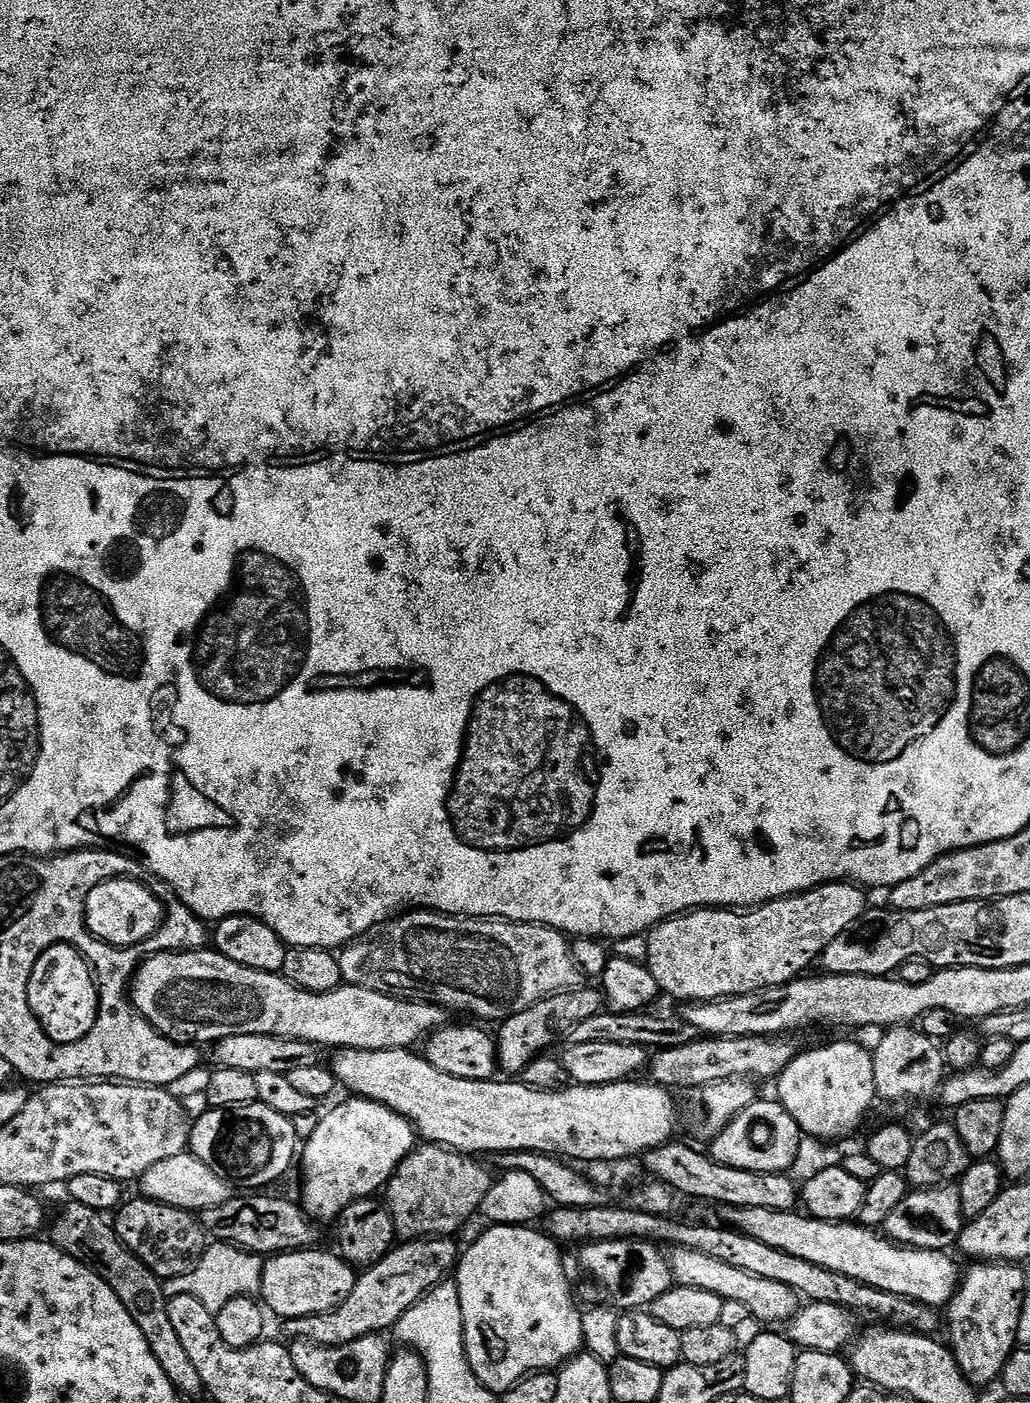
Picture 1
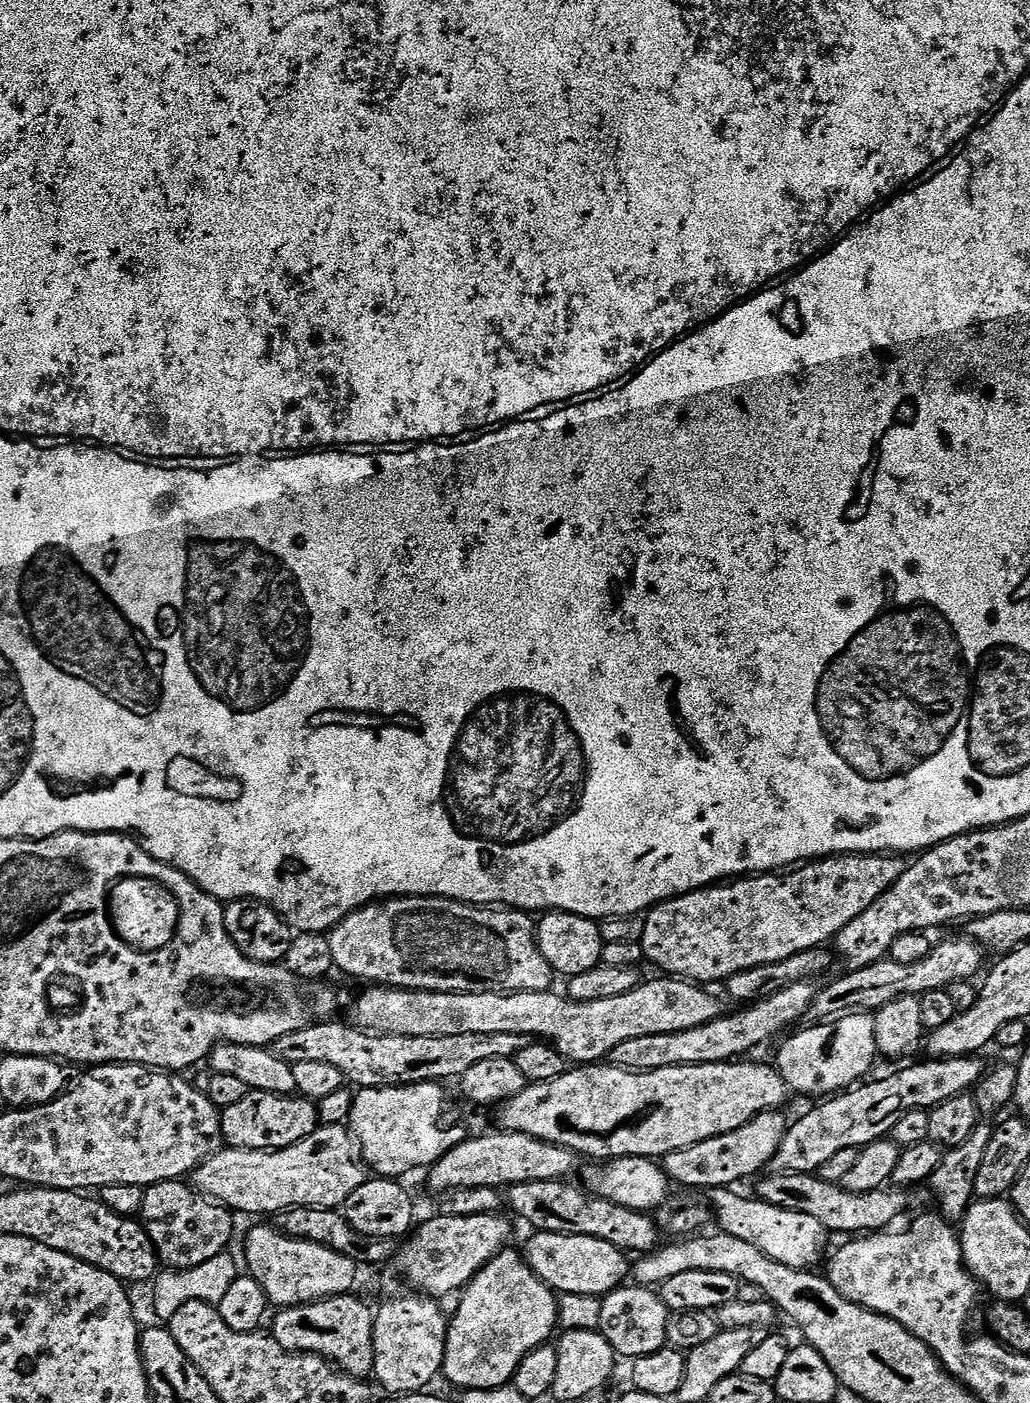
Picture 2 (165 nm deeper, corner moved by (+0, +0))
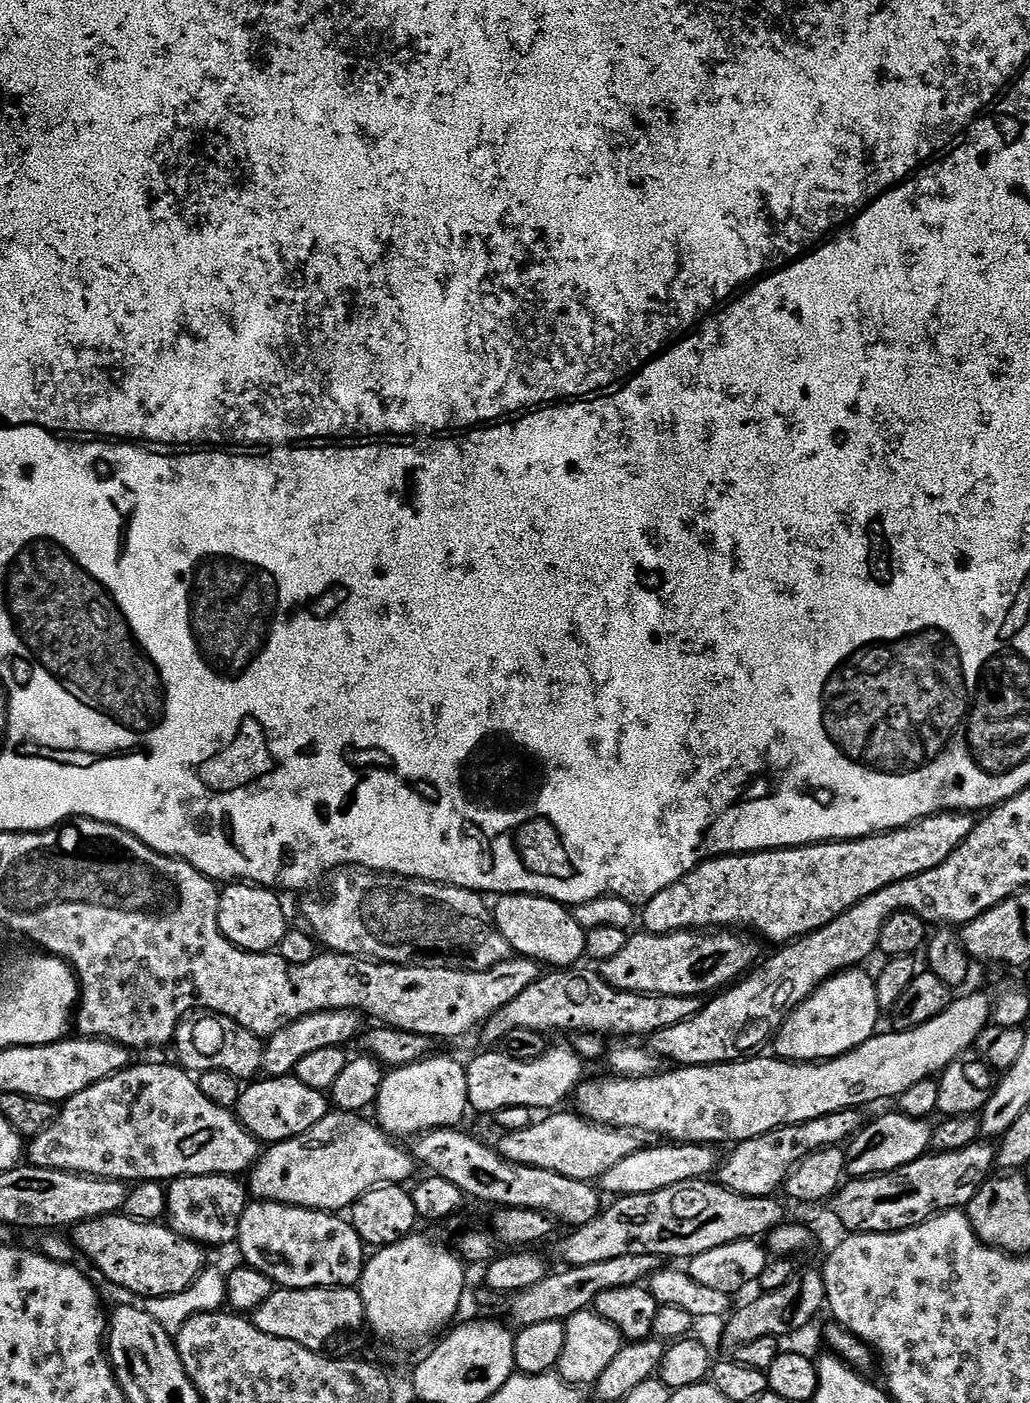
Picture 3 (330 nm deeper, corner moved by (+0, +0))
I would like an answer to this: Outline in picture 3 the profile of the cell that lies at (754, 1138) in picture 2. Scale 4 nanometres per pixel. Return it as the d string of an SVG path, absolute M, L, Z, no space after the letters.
M664 1142L661 1145L661 1148L645 1146L639 1148L634 1154L630 1154L630 1158L622 1158L618 1166L606 1170L606 1174L600 1177L599 1187L605 1193L608 1191L609 1197L612 1198L637 1196L638 1194L650 1194L654 1190L666 1190L666 1186L678 1186L678 1182L703 1180L717 1171L718 1156L716 1160L717 1149L715 1147L683 1142Z

